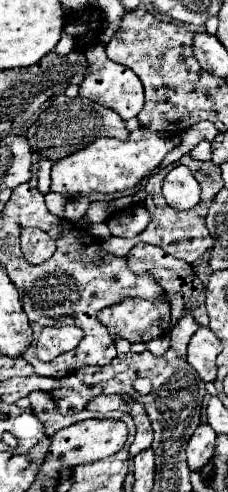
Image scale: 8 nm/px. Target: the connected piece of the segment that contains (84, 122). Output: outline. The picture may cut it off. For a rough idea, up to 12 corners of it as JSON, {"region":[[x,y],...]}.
{"region":[[55,96],[31,124],[33,152],[57,162],[125,120],[89,98]]}

